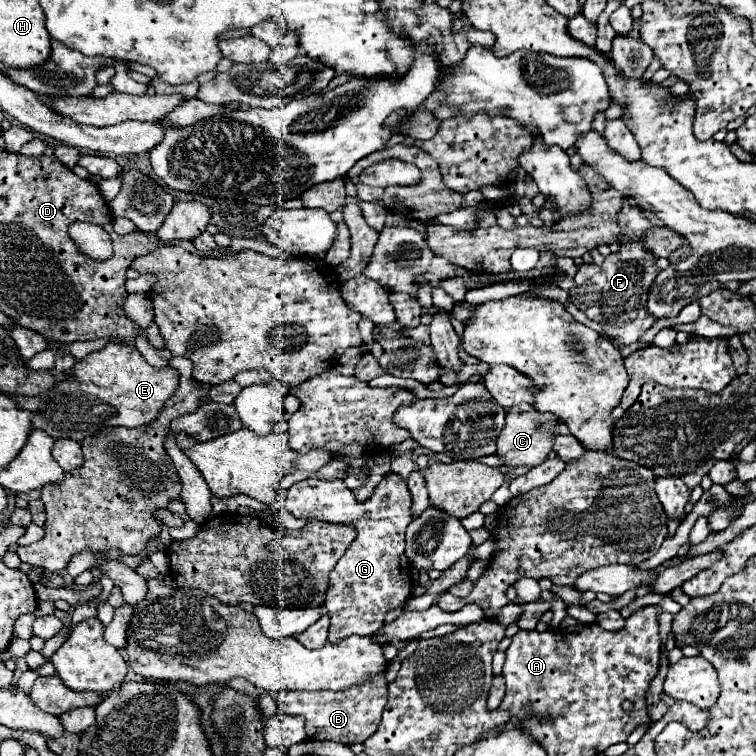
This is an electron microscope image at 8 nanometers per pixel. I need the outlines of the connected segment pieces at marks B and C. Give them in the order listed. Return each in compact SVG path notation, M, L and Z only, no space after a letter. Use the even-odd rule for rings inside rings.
M384 674L366 680L364 684L340 690L340 692L294 692L282 690L276 694L278 710L284 714L300 714L306 718L306 732L316 740L336 740L342 744L364 742L372 732L376 732L382 708L386 704L386 680Z
M534 406L530 410L516 410L510 408L508 416L506 416L506 426L500 432L496 446L498 446L498 456L502 456L502 464L506 466L520 466L526 464L530 468L542 464L552 446L554 446L554 432L556 432L556 424L560 424L560 420L554 414L548 412L538 412Z

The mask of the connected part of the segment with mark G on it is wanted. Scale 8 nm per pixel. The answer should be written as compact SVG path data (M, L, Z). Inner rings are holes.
M390 472L382 478L382 482L374 488L372 496L366 498L364 502L356 500L354 490L346 488L344 480L318 480L318 478L308 478L302 480L298 484L294 484L288 490L288 512L294 518L302 518L302 520L324 520L324 522L332 522L332 524L350 524L356 530L356 538L354 542L348 546L346 554L338 560L338 564L334 566L334 570L330 572L330 580L328 580L328 590L326 590L326 598L324 598L324 608L328 610L330 616L330 630L328 630L328 642L336 642L342 640L350 634L376 634L378 628L384 622L384 614L392 608L404 606L406 598L412 592L412 566L408 562L408 558L404 556L404 532L406 526L412 522L412 494L406 486L406 482Z

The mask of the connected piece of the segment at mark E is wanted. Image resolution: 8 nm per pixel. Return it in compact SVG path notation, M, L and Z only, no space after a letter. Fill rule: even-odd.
M106 344L100 352L88 354L74 368L74 378L60 380L46 396L18 398L20 408L34 412L34 428L44 430L52 438L84 440L96 430L106 426L142 426L156 420L164 402L178 388L178 370L164 366L150 366L136 346L128 344ZM88 382L88 384L82 384Z

